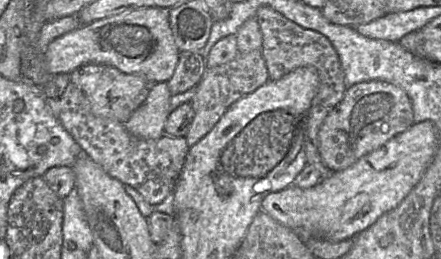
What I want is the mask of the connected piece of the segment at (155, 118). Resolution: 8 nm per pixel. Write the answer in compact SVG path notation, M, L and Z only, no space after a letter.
M167 82L153 83L144 103L124 123L126 130L146 140L161 138L170 114L171 96Z

